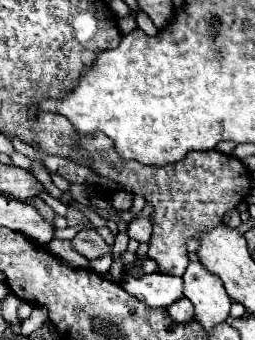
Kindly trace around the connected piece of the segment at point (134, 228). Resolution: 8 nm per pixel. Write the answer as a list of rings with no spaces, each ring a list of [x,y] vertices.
[[[133,218],[129,224],[129,238],[137,240],[137,242],[149,242],[151,240],[151,230],[153,230],[153,222],[151,218]]]

